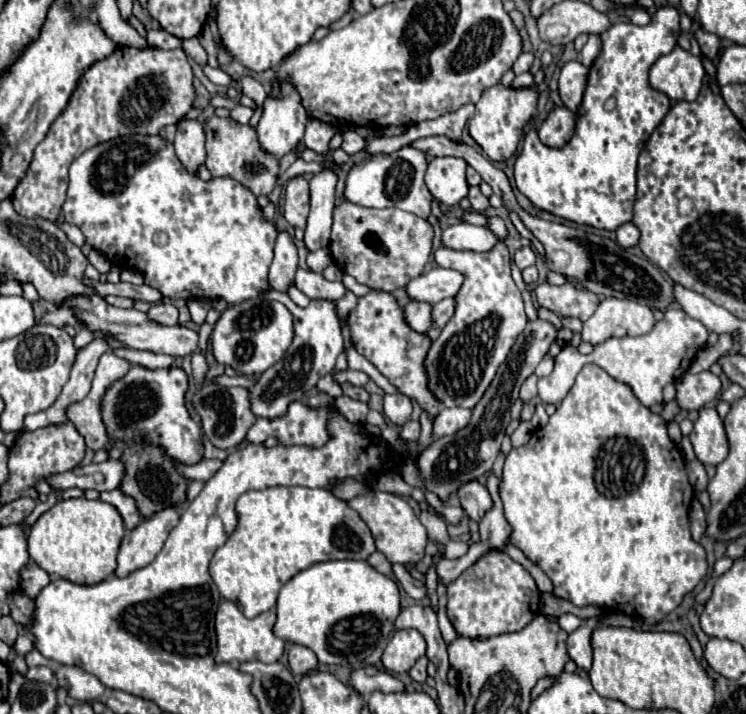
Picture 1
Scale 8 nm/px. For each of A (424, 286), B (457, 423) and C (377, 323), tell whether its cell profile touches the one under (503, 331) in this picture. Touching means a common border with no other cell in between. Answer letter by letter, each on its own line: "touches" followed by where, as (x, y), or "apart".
A: touches (455, 270)
B: touches (457, 406)
C: touches (428, 378)

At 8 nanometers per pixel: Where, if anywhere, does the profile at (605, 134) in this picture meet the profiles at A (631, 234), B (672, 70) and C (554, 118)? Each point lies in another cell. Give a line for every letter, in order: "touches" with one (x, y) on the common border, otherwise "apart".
A: touches (622, 224)
B: touches (649, 71)
C: touches (565, 143)

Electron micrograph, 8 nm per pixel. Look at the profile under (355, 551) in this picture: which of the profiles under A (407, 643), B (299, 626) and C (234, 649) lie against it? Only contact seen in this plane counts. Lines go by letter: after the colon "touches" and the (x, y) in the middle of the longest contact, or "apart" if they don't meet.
A: apart
B: touches (310, 566)
C: touches (243, 613)

